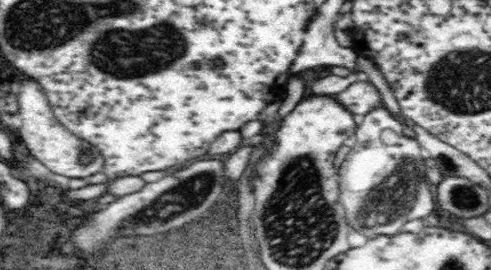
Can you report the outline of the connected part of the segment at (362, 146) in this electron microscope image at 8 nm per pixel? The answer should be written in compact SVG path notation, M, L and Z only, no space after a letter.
M375 104L367 114L364 114L363 121L356 128L357 141L338 168L339 204L345 206L347 222L351 222L355 230L371 234L371 238L377 238L379 234L399 234L404 223L415 218L423 219L424 216L431 214L431 210L435 210L435 194L431 194L431 186L426 179L426 166L420 145L416 139L405 136L403 129L401 122L395 120L385 105Z

